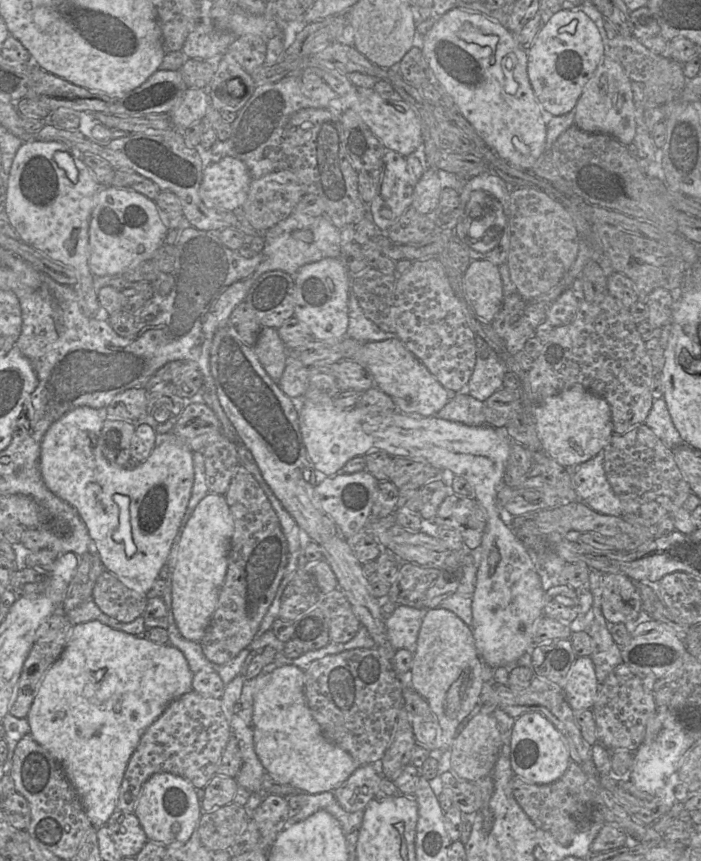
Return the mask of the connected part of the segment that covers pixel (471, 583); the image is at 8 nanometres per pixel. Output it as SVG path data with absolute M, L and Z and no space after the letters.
M469 564L465 567L460 584L451 596L444 599L440 608L456 614L468 627L472 629L472 603L477 585L478 565Z

